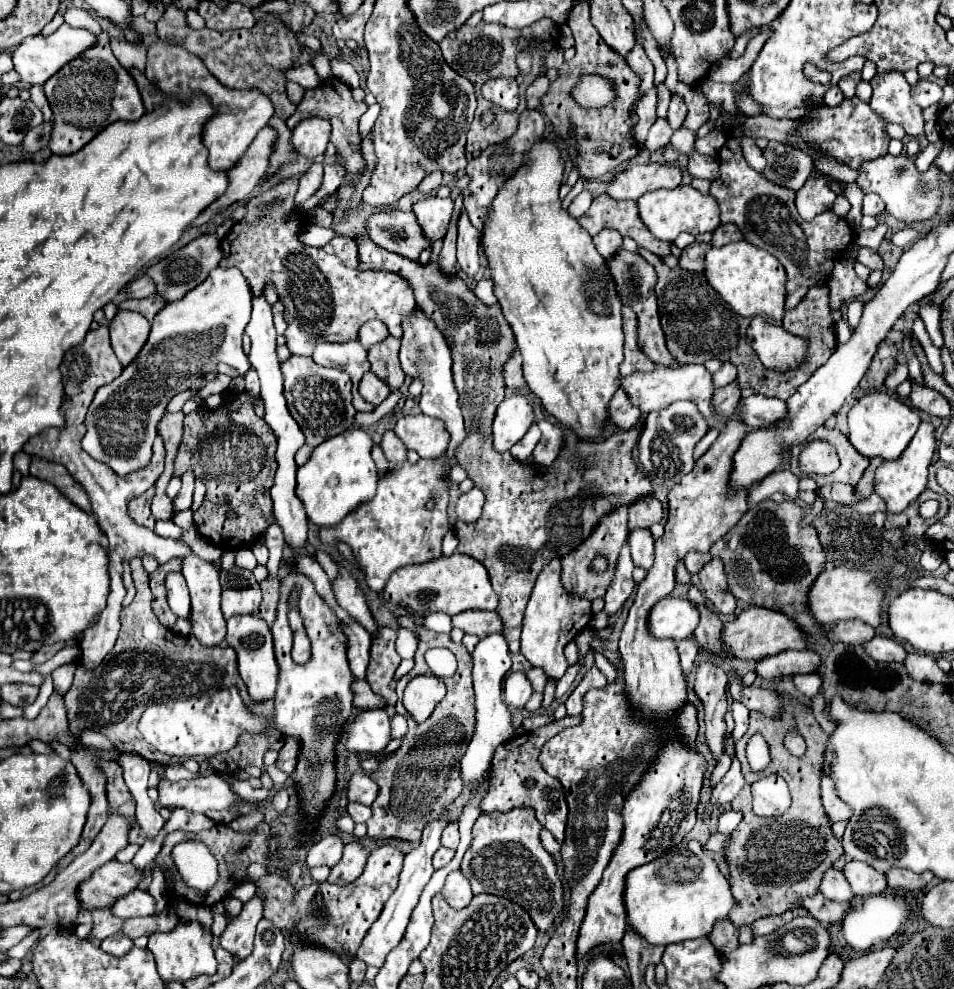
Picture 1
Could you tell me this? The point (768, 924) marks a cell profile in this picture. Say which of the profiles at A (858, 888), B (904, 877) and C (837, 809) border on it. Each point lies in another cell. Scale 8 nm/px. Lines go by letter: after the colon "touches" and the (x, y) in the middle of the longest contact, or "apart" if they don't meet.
A: apart
B: apart
C: apart

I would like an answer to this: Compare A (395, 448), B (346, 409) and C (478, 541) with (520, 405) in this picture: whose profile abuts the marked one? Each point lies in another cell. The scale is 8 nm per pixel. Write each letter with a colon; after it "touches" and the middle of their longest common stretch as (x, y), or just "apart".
A: apart
B: apart
C: touches (495, 449)

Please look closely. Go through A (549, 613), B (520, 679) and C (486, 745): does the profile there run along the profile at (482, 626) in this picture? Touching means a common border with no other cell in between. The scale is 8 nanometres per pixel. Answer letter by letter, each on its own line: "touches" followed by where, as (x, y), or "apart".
A: apart
B: apart
C: touches (489, 634)

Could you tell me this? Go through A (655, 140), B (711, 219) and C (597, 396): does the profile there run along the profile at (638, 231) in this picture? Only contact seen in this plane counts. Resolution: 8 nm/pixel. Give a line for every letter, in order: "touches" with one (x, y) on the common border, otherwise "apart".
A: apart
B: touches (647, 227)
C: touches (583, 228)

